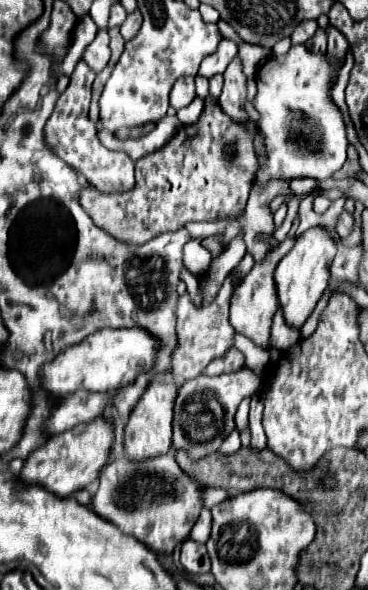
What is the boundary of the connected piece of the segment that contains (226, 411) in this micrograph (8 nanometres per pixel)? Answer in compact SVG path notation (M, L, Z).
M223 374L217 378L197 376L187 380L179 388L175 400L175 418L173 418L173 448L183 448L193 460L199 460L207 454L219 450L221 442L235 430L235 412L243 398L249 398L257 392L261 378L255 374Z

